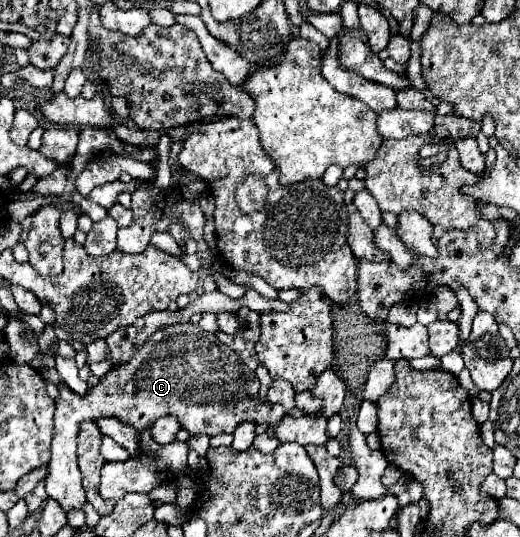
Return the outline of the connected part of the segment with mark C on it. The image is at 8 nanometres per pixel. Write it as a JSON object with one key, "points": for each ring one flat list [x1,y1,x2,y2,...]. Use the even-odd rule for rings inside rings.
{"points":[[195,323,171,325,157,331,143,349,135,353,129,365,119,365,103,375,99,385,89,391,89,397,77,397,77,393,65,385,59,387,59,393,45,489,49,497,59,501,65,513,83,509,87,503,81,487,81,471,77,467,77,423,85,417,115,417,137,427,137,433,141,433,155,419,173,415,189,435,213,437,217,433,233,433,243,421,277,425,285,415,281,405,259,403,259,379,255,373,247,365,241,365,237,353,223,345,215,333,207,333]]}

